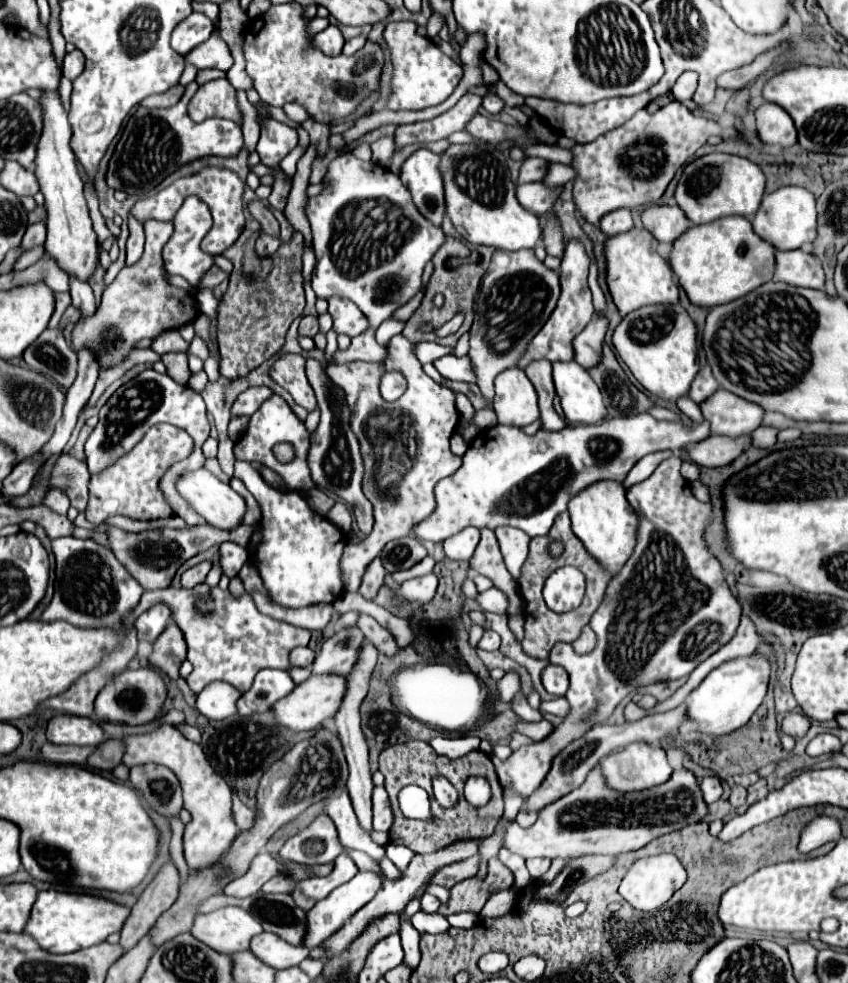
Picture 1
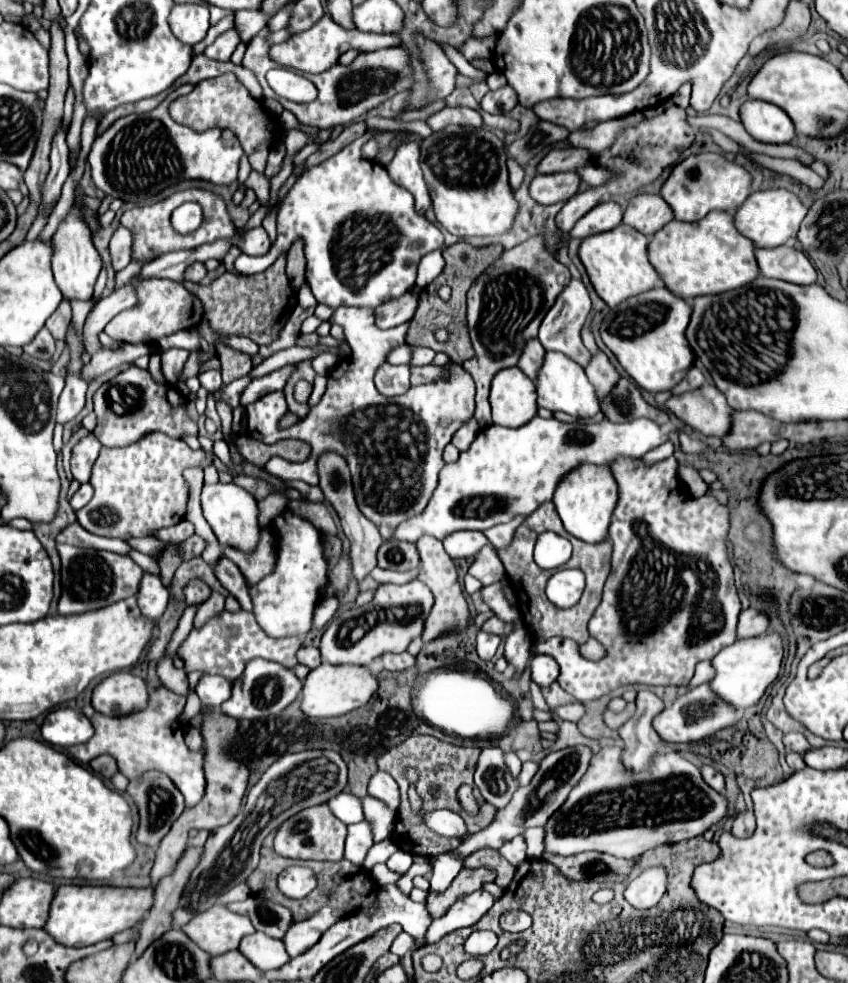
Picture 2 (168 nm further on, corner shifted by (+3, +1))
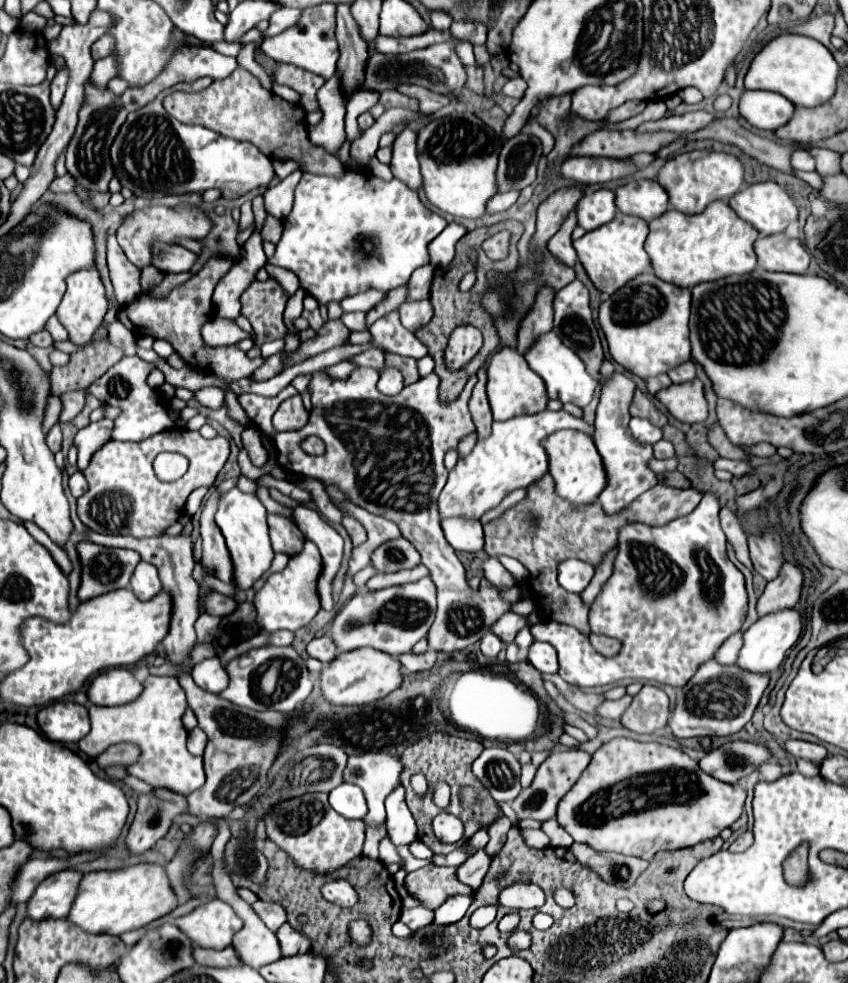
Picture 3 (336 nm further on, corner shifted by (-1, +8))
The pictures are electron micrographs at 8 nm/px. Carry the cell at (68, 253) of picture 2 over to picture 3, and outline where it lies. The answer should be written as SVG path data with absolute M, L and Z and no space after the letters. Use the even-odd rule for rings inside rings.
M84 269L84 271L78 271L78 273L72 273L68 279L68 289L62 297L62 303L58 305L58 311L56 311L56 317L60 319L60 323L66 327L68 331L68 339L78 345L78 347L84 347L94 331L102 325L104 321L104 315L108 311L108 301L106 301L106 295L104 295L104 285L100 281L100 275L98 275L98 269Z

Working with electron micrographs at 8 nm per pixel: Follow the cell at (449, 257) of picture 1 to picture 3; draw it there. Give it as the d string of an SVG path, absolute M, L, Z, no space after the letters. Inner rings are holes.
M500 221L498 225L492 225L492 227L474 229L474 231L466 233L466 235L458 241L458 245L456 245L456 257L452 259L452 263L450 263L448 267L436 267L436 271L434 271L434 281L432 281L432 289L430 289L430 301L432 301L432 305L434 305L434 317L432 317L432 321L430 321L428 325L420 327L420 331L416 331L414 335L428 347L428 355L430 355L430 357L434 359L434 363L436 363L434 373L440 375L440 399L444 399L444 403L450 403L452 399L456 399L456 395L460 395L460 391L464 389L464 383L468 381L468 377L476 375L478 369L480 369L480 365L486 363L486 357L488 357L492 351L496 351L498 345L500 345L500 337L496 335L496 325L492 323L492 317L488 315L488 311L484 311L484 307L480 307L480 295L484 295L484 287L488 287L488 277L486 277L488 271L504 271L504 275L506 275L508 271L516 271L516 267L518 267L516 243L518 243L518 239L520 239L522 233L524 233L524 225L522 225L520 221ZM502 229L508 229L508 231L512 233L510 255L508 255L504 261L492 261L492 259L488 259L486 253L482 251L482 243L484 243L490 235L494 235L494 233L498 233L498 231L502 231ZM472 249L480 255L480 259L478 259L476 263L472 263L470 257L468 257L468 251L472 251ZM468 271L474 271L474 273L476 273L476 283L474 283L474 287L472 287L468 293L460 293L458 285L460 285L462 277L464 277ZM460 325L474 325L474 327L478 327L478 329L482 331L482 335L484 335L484 345L482 345L482 349L478 351L478 355L476 355L464 369L450 373L450 371L446 369L446 365L444 365L444 349L446 349L446 343L448 343L450 333L452 333L456 327L460 327Z

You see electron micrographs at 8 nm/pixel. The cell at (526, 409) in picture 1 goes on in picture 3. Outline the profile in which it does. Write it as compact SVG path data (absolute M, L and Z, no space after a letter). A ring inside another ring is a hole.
M502 347L500 351L496 351L488 361L486 373L488 373L486 393L488 393L494 421L506 421L516 415L532 415L546 409L548 395L546 395L544 381L528 367L526 359L516 349Z

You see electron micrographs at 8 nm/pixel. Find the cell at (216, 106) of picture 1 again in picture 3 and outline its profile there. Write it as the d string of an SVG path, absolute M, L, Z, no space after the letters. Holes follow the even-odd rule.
M238 67L230 77L214 81L200 93L170 93L164 99L164 109L186 125L202 125L220 135L250 141L264 155L276 161L296 161L302 173L314 175L344 175L344 165L326 153L322 147L310 143L306 111L298 103L284 101L272 91L264 89L260 79Z

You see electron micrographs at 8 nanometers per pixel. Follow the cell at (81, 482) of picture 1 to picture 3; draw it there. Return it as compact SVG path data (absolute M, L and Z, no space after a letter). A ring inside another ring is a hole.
M76 471L72 477L70 477L70 481L68 481L68 487L70 487L70 493L72 493L72 497L80 497L86 489L88 489L88 483L86 483L86 479L84 479L84 475L80 473L80 471Z

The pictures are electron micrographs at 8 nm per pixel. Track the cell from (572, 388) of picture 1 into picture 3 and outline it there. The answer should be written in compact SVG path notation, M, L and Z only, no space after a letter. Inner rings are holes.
M554 331L544 333L536 343L532 343L530 351L526 351L526 361L530 365L530 369L534 373L538 373L548 389L548 397L550 399L560 399L562 403L574 403L578 407L586 407L594 395L596 389L596 381L586 373L584 363L574 355L574 351L570 347L566 347Z

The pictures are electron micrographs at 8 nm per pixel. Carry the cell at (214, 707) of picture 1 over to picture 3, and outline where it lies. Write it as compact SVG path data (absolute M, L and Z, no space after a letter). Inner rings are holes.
M210 657L196 663L192 669L192 679L198 687L210 693L220 693L224 691L224 687L228 687L228 673L218 657Z

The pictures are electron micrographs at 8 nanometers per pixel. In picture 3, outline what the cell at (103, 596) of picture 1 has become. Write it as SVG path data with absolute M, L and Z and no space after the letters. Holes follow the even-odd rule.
M90 541L78 545L82 561L80 601L128 587L130 577L140 563L140 555L130 549L110 549Z

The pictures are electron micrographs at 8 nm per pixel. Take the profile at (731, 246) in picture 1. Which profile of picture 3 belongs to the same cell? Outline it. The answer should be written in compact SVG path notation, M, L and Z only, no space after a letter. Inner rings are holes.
M716 201L700 215L686 215L676 209L650 221L650 235L646 239L646 251L652 259L654 275L666 283L692 289L704 281L716 281L728 275L744 275L756 269L754 241L758 231L742 221L728 203Z

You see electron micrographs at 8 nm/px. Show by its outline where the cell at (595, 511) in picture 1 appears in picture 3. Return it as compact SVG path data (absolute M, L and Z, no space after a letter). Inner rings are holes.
M572 429L554 431L552 435L548 435L548 439L544 439L544 451L548 451L548 461L550 461L548 473L554 477L556 493L568 499L572 505L588 505L604 489L606 473L602 465L602 457L590 435Z

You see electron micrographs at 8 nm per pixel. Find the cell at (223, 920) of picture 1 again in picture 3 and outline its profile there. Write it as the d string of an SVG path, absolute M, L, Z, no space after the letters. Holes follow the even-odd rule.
M212 899L204 905L198 905L192 913L178 917L174 923L196 945L210 949L228 947L232 943L234 933L242 929L242 919L228 903L220 899Z

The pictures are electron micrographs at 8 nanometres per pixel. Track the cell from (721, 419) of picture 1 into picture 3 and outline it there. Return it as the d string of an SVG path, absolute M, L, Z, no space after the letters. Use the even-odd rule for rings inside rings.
M698 379L688 383L670 385L656 393L656 399L682 423L700 423L708 417L708 403L704 399L704 387Z

